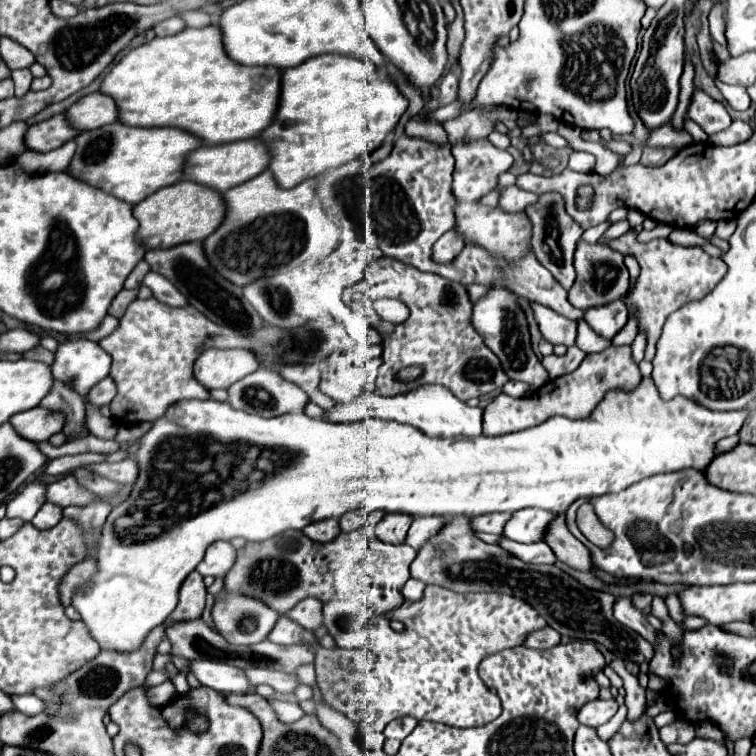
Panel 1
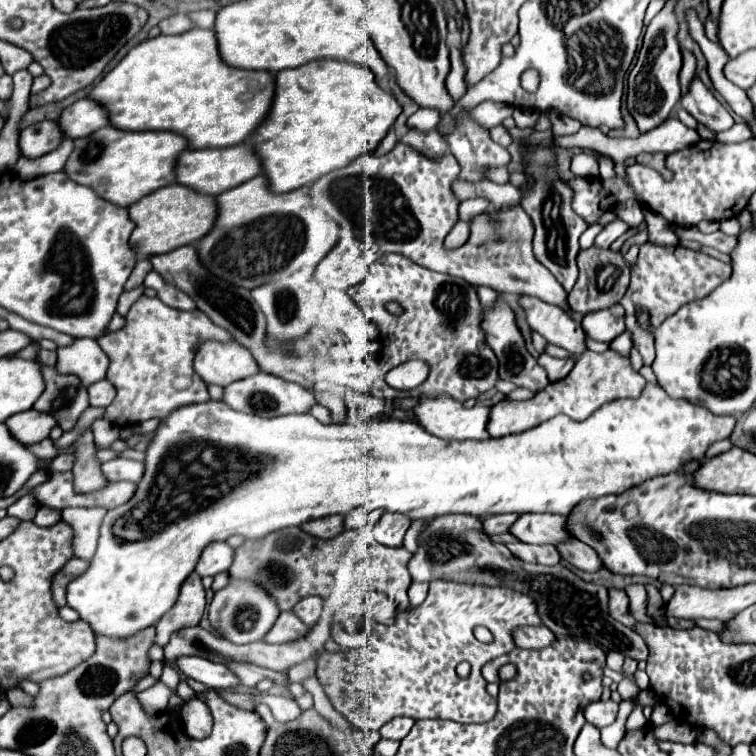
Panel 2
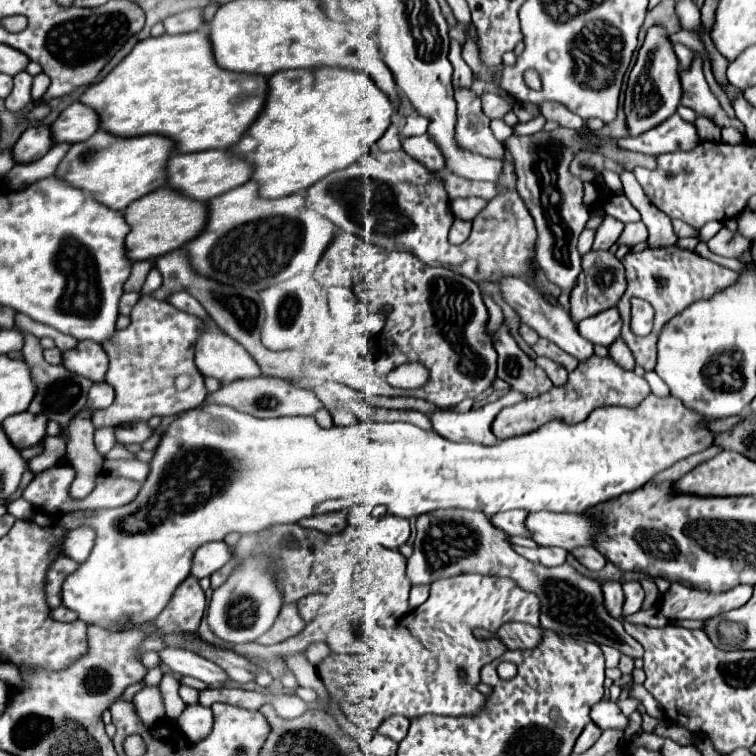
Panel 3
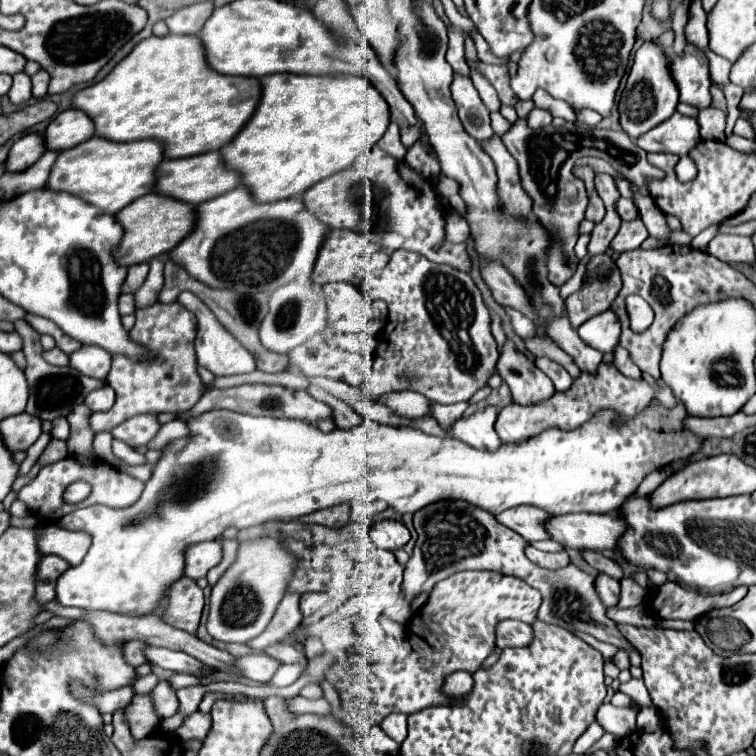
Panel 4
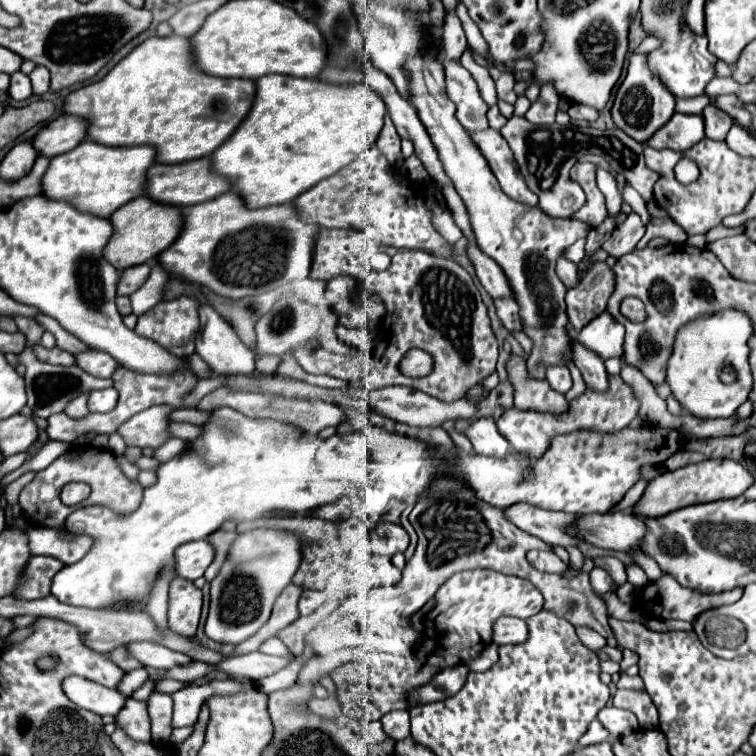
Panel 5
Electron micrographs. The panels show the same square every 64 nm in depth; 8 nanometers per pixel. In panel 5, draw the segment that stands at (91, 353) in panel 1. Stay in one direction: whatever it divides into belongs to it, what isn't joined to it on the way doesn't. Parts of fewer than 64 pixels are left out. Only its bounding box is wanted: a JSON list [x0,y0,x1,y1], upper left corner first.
[76,350,118,378]

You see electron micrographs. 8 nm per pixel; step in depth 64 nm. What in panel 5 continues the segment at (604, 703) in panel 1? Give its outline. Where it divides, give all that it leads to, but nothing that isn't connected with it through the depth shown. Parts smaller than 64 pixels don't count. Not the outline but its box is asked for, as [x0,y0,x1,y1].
[598,704,640,738]

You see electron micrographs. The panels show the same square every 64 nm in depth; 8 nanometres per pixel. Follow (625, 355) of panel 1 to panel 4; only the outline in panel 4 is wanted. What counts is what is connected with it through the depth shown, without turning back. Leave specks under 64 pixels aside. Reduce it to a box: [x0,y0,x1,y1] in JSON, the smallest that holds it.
[496,364,654,444]

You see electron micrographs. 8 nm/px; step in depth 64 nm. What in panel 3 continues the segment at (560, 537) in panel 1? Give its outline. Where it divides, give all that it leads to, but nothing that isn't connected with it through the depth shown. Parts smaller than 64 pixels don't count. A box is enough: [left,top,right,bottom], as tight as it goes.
[572,548,608,570]

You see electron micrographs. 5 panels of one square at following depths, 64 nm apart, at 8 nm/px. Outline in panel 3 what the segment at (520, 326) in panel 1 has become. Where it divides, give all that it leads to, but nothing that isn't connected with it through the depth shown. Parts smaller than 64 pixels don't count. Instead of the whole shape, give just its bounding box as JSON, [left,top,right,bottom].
[494,324,552,398]

